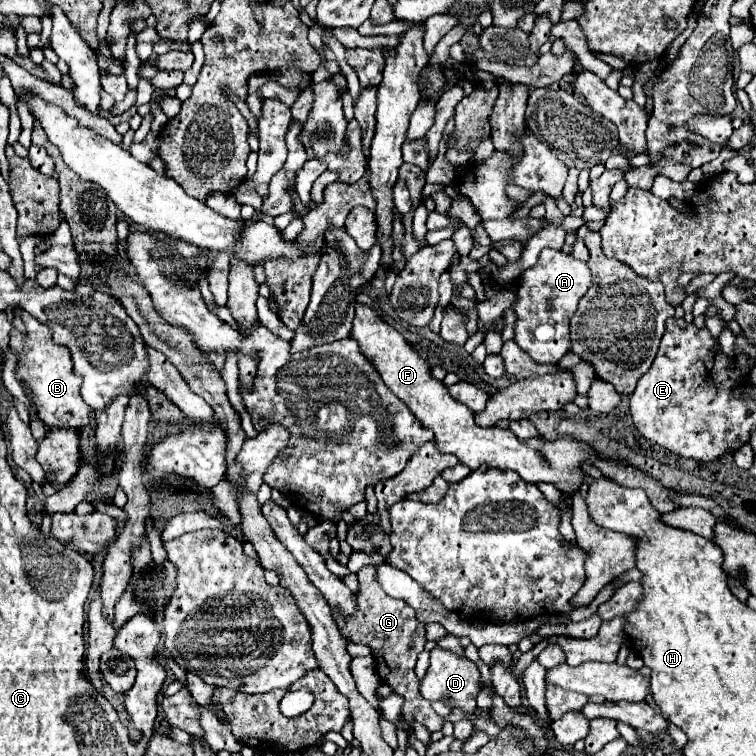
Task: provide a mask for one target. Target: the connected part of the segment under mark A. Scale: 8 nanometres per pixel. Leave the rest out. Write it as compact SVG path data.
M544 248L538 256L536 266L520 274L514 286L516 304L512 306L512 310L516 312L514 340L534 362L558 364L558 360L570 350L568 324L590 284L592 274L586 262L552 248Z

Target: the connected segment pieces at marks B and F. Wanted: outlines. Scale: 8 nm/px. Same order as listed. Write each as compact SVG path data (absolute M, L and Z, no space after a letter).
M18 308L16 314L22 318L22 322L28 328L28 340L24 340L24 336L20 336L18 332L12 332L12 352L16 356L20 356L20 344L24 344L24 364L20 364L20 358L18 358L16 378L24 376L24 380L28 380L28 386L32 388L32 392L36 396L36 408L38 408L40 420L50 428L84 428L84 426L88 426L92 408L80 396L82 378L78 374L74 374L74 370L72 370L70 350L66 346L54 344L52 330L46 324L32 318L22 308Z
M366 304L356 306L356 318L354 318L354 328L352 328L352 338L360 344L362 354L376 366L380 372L384 384L408 404L412 414L434 432L436 446L440 452L454 454L458 460L472 470L480 466L490 466L498 470L514 470L518 476L530 484L538 482L550 482L558 490L566 492L572 496L576 488L580 488L584 474L580 470L582 462L594 464L598 454L592 452L588 444L576 442L574 438L558 438L554 442L542 440L528 440L528 444L520 444L516 436L512 436L510 430L504 428L480 428L474 422L474 412L464 408L464 404L452 400L448 396L448 388L440 382L434 380L428 370L428 362L420 358L414 348L404 340L400 332L396 332L392 326L388 326L372 308Z

